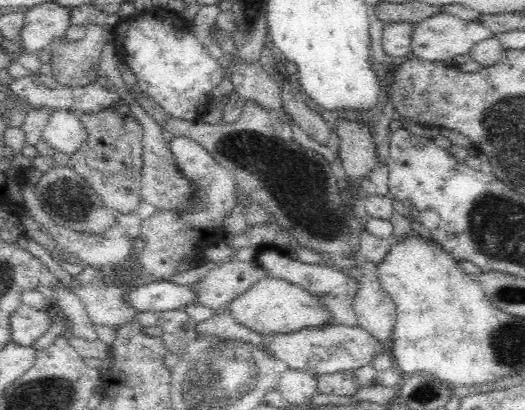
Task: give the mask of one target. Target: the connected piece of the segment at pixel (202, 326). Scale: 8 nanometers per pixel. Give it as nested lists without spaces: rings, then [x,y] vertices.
[[[226,311],[220,315],[214,315],[206,320],[196,322],[195,336],[243,341],[247,344],[253,344],[254,348],[265,339],[263,334],[252,331],[237,323],[233,319],[233,316],[231,316],[231,313],[227,313]]]

